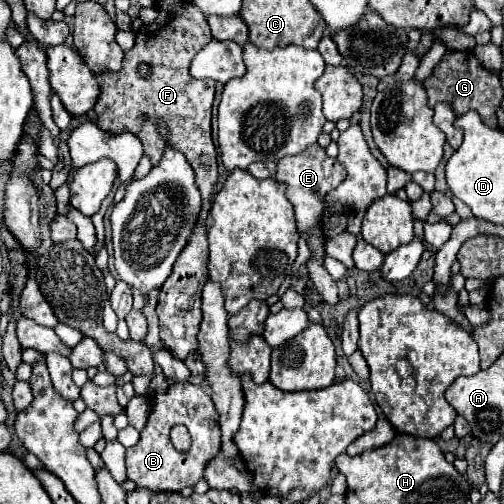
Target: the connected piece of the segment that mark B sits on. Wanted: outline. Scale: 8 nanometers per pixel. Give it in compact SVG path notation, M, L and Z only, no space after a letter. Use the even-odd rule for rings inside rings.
M174 383L166 393L154 395L152 411L146 427L140 431L140 441L126 449L128 479L138 487L152 491L182 491L184 487L196 485L204 477L204 465L220 453L220 423L216 417L216 407L210 395L200 385ZM182 423L192 435L192 447L186 453L174 449L170 443L172 425Z

